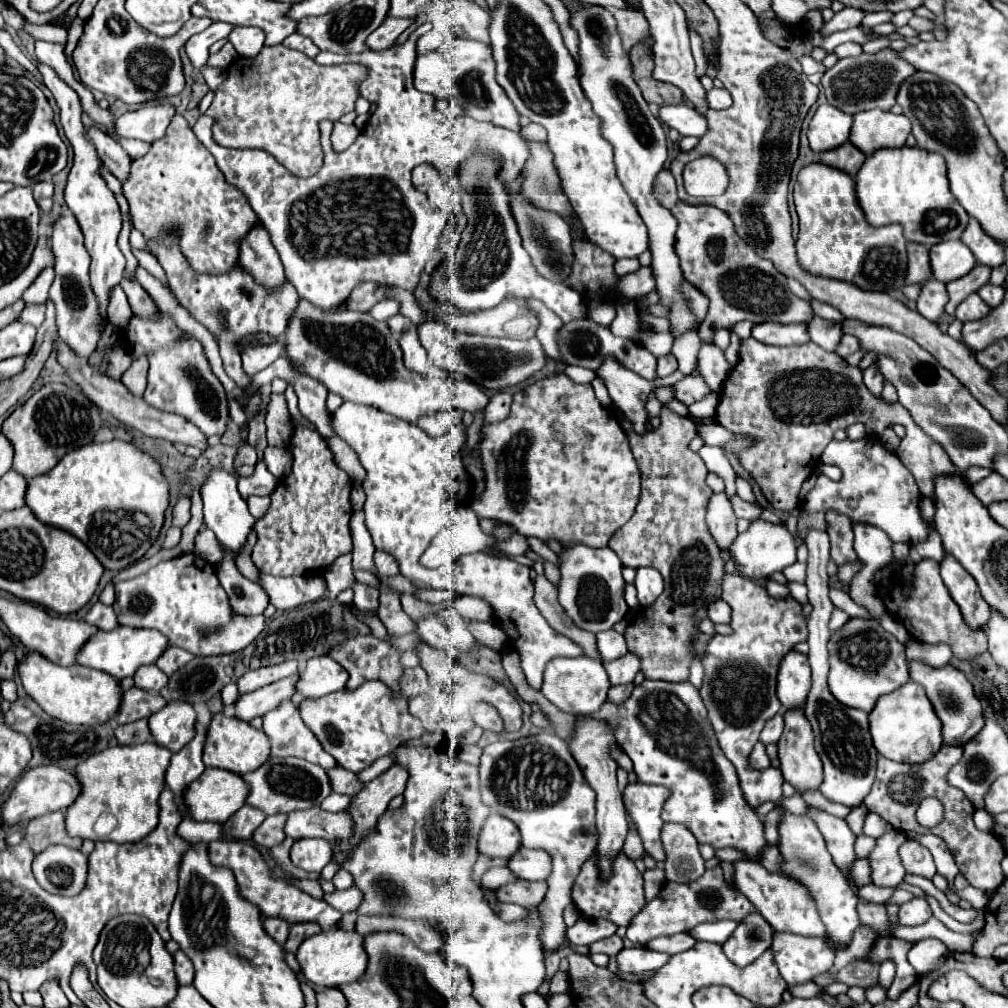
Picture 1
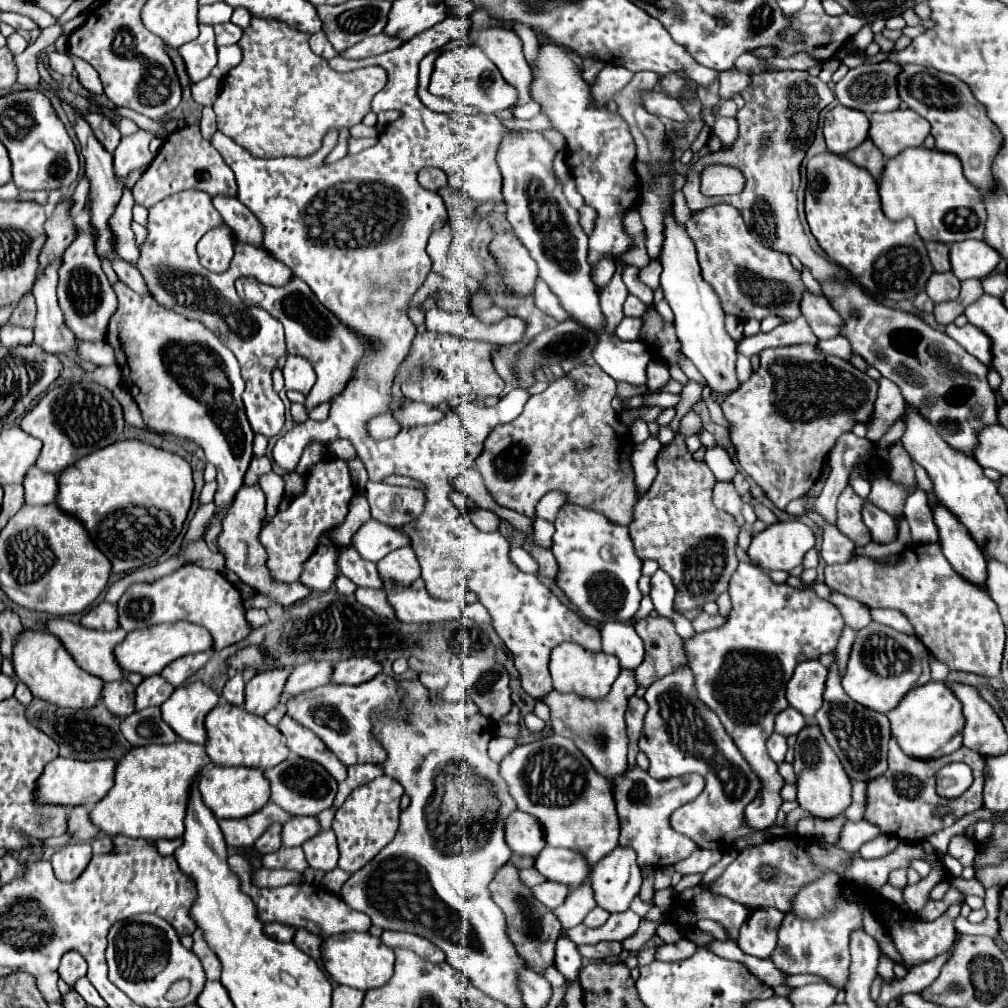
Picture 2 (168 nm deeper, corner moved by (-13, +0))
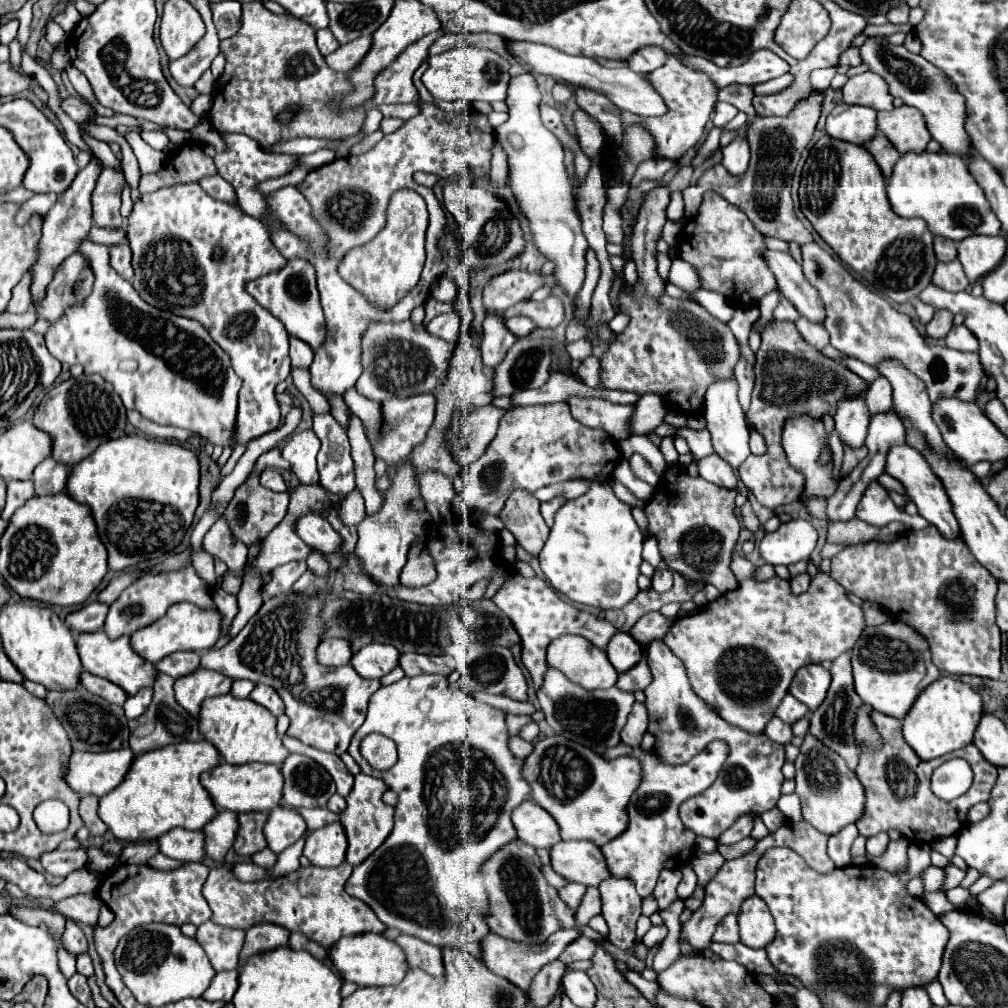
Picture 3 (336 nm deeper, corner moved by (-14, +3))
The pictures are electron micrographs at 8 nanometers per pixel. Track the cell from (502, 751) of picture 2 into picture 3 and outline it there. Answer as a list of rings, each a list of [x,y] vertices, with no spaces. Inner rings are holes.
[[[512,735],[512,737],[508,737],[508,749],[510,749],[512,755],[516,755],[518,759],[524,759],[526,755],[532,753],[532,743],[528,743],[528,741]]]

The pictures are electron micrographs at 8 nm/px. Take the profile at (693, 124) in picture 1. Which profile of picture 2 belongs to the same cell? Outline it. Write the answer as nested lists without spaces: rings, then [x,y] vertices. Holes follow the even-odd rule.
[[[651,90],[651,92],[643,94],[643,106],[645,106],[645,110],[647,110],[649,114],[665,116],[665,118],[671,118],[671,120],[675,120],[675,122],[681,122],[681,124],[685,124],[685,126],[691,124],[689,116],[687,116],[685,110],[683,110],[683,104],[681,104],[679,100],[675,100],[675,98],[667,98],[667,96],[661,94],[661,92]]]

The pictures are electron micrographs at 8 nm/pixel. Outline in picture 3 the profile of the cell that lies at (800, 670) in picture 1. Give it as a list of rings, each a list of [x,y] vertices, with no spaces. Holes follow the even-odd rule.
[[[822,665],[800,667],[790,683],[790,693],[802,701],[810,711],[816,711],[828,691],[830,673]]]

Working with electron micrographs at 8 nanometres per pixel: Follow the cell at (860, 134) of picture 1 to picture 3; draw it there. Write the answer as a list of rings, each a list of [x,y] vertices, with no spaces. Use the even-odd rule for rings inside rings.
[[[908,105],[878,113],[878,131],[884,133],[900,155],[914,151],[922,153],[930,141],[924,115]]]

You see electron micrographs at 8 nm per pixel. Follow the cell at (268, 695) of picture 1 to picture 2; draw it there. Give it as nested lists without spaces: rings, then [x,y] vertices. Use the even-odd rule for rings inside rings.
[[[307,662],[303,666],[295,666],[285,688],[283,688],[281,704],[285,706],[285,702],[295,694],[301,694],[301,692],[313,690],[317,686],[329,684],[331,670],[333,670],[331,662]]]

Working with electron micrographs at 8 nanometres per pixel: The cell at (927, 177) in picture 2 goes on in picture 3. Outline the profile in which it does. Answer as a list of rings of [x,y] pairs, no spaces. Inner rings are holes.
[[[924,151],[924,153],[902,155],[898,159],[898,163],[894,165],[886,193],[888,193],[888,201],[892,205],[892,211],[896,215],[924,219],[928,223],[928,229],[932,231],[932,235],[942,235],[946,239],[960,241],[968,235],[998,235],[1000,233],[1000,221],[994,215],[994,211],[990,209],[990,203],[986,201],[982,187],[976,183],[976,179],[968,171],[966,161],[960,159],[958,155],[944,153],[944,151],[940,151],[940,153]]]

